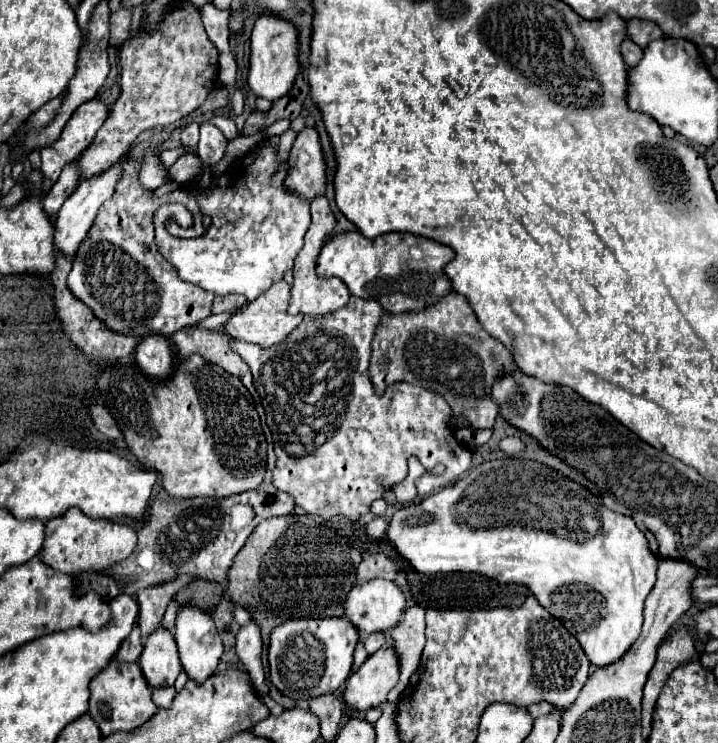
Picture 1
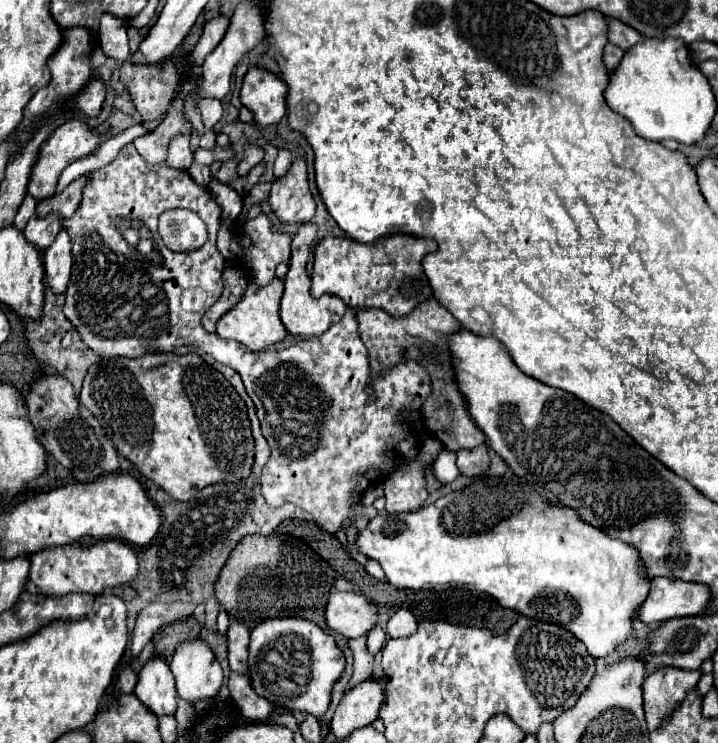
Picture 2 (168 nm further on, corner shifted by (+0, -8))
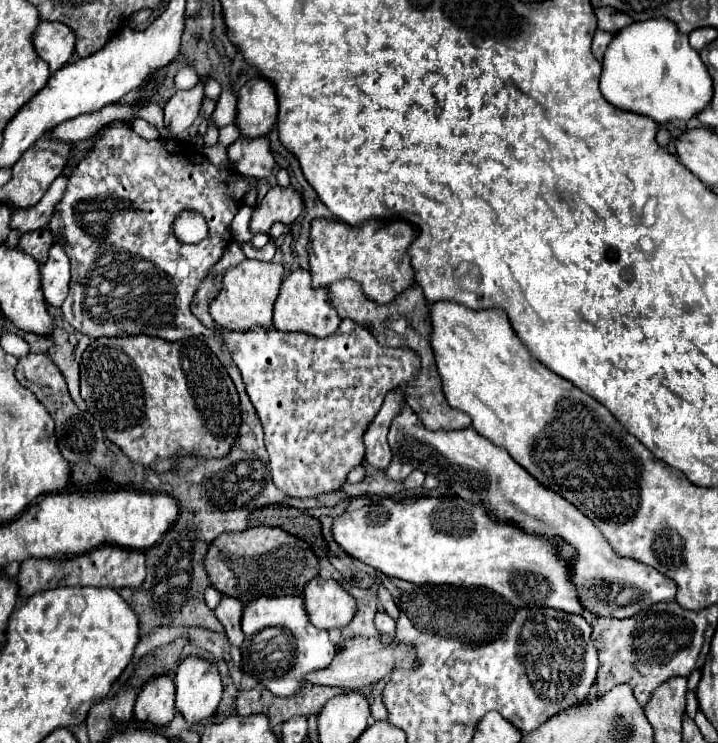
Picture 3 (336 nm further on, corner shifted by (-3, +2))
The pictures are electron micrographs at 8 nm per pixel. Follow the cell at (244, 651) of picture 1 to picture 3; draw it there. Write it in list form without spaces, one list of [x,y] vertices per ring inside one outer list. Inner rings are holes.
[[[223,596],[219,608],[215,610],[215,616],[225,628],[227,640],[231,646],[241,646],[243,644],[243,630],[241,630],[241,616],[243,616],[243,604],[231,596]]]

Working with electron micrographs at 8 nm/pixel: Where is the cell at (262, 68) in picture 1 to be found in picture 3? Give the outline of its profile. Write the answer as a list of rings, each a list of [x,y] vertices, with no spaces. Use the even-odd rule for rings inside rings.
[[[251,78],[239,90],[237,126],[243,136],[259,138],[271,132],[277,120],[277,94],[267,78]]]

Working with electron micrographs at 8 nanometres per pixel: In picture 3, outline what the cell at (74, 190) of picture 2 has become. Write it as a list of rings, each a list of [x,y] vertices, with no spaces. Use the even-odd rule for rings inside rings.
[[[61,174],[49,188],[49,192],[41,198],[41,202],[37,202],[31,208],[25,210],[15,210],[11,216],[11,228],[17,228],[21,232],[31,232],[31,230],[39,230],[45,228],[55,212],[55,206],[61,202],[65,190],[67,190],[67,182],[69,176]]]

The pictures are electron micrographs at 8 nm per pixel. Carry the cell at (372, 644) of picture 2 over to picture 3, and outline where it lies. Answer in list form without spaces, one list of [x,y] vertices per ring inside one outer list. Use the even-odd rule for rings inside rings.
[[[377,612],[375,614],[375,628],[379,630],[381,636],[393,636],[395,634],[395,620],[387,612]]]

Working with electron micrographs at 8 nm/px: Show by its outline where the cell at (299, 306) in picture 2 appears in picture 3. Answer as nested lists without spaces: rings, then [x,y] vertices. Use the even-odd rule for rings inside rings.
[[[293,270],[281,284],[281,292],[277,296],[275,302],[275,314],[273,314],[273,326],[281,332],[307,332],[313,334],[317,338],[325,338],[331,336],[337,326],[339,326],[341,318],[337,316],[337,310],[329,298],[329,290],[315,290],[311,286],[311,274],[307,270]]]

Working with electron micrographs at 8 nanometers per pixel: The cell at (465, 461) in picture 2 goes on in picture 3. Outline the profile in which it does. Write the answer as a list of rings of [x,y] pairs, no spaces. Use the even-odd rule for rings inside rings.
[[[405,406],[389,428],[389,446],[393,450],[393,462],[385,470],[387,480],[401,482],[419,468],[425,474],[435,474],[443,484],[451,486],[457,496],[463,496],[465,500],[483,500],[493,508],[495,516],[507,516],[507,520],[523,524],[529,532],[561,536],[567,540],[579,554],[575,560],[575,584],[579,584],[583,604],[587,604],[589,612],[597,616],[631,618],[639,610],[651,608],[653,602],[675,600],[677,584],[671,578],[637,560],[617,556],[587,516],[563,496],[539,484],[525,468],[511,460],[507,450],[491,444],[473,428],[459,432],[431,432],[423,428],[423,422],[409,406]]]

